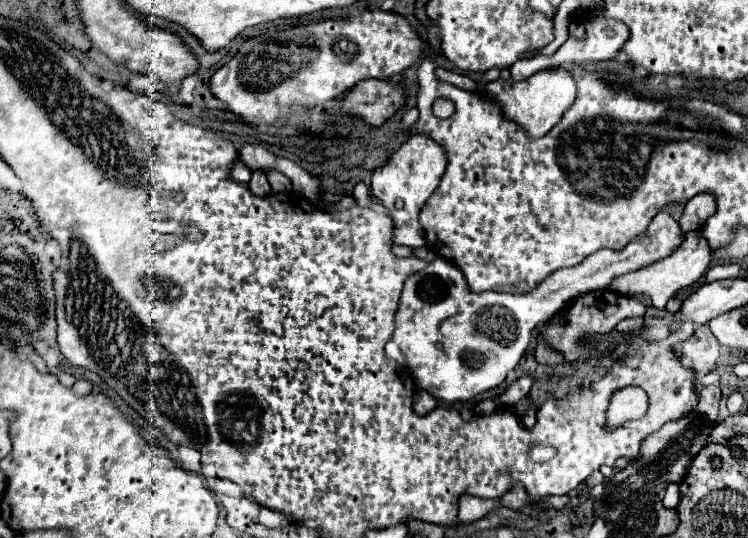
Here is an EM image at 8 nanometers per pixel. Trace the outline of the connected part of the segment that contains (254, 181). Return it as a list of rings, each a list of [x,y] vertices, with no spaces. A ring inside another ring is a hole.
[[[254,170],[252,172],[252,178],[248,182],[248,188],[252,188],[252,192],[256,196],[266,196],[266,194],[272,192],[272,188],[268,184],[268,178],[266,178],[266,174],[262,170]]]

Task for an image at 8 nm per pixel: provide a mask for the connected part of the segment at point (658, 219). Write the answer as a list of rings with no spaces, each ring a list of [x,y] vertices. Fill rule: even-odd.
[[[660,210],[654,216],[652,224],[648,226],[646,234],[632,240],[626,248],[602,250],[588,256],[578,266],[558,270],[530,294],[510,294],[510,292],[492,292],[492,290],[476,294],[468,288],[468,282],[464,274],[460,272],[460,268],[456,268],[446,258],[436,258],[424,270],[412,274],[406,280],[402,296],[400,296],[400,304],[394,316],[396,328],[392,338],[386,342],[386,356],[396,360],[400,366],[408,368],[414,376],[416,386],[430,392],[434,398],[444,400],[448,404],[472,400],[474,396],[500,386],[506,380],[508,372],[512,372],[518,366],[520,358],[524,356],[530,344],[532,330],[538,326],[538,322],[548,322],[558,310],[566,308],[566,304],[572,302],[574,298],[606,288],[612,282],[612,278],[644,268],[660,258],[670,256],[682,244],[682,236],[684,234],[680,230],[680,224],[674,222],[674,218],[666,210]]]

